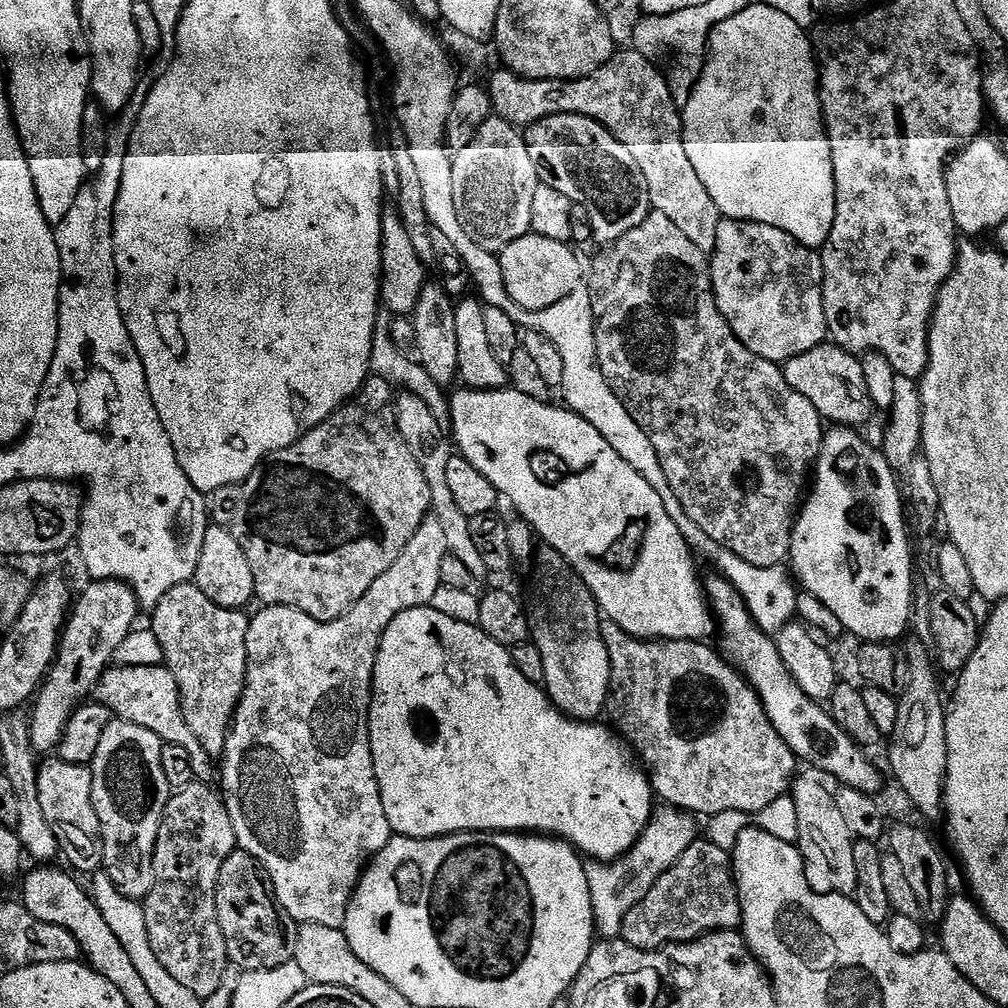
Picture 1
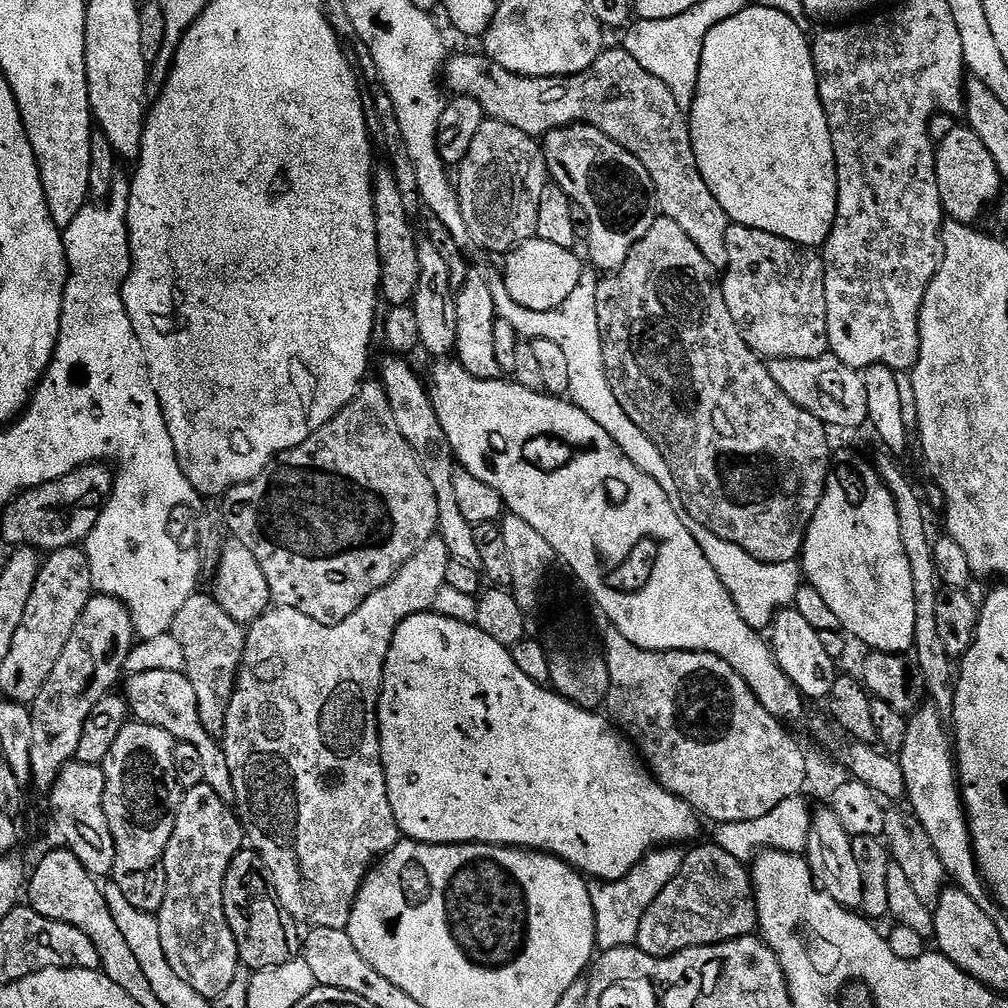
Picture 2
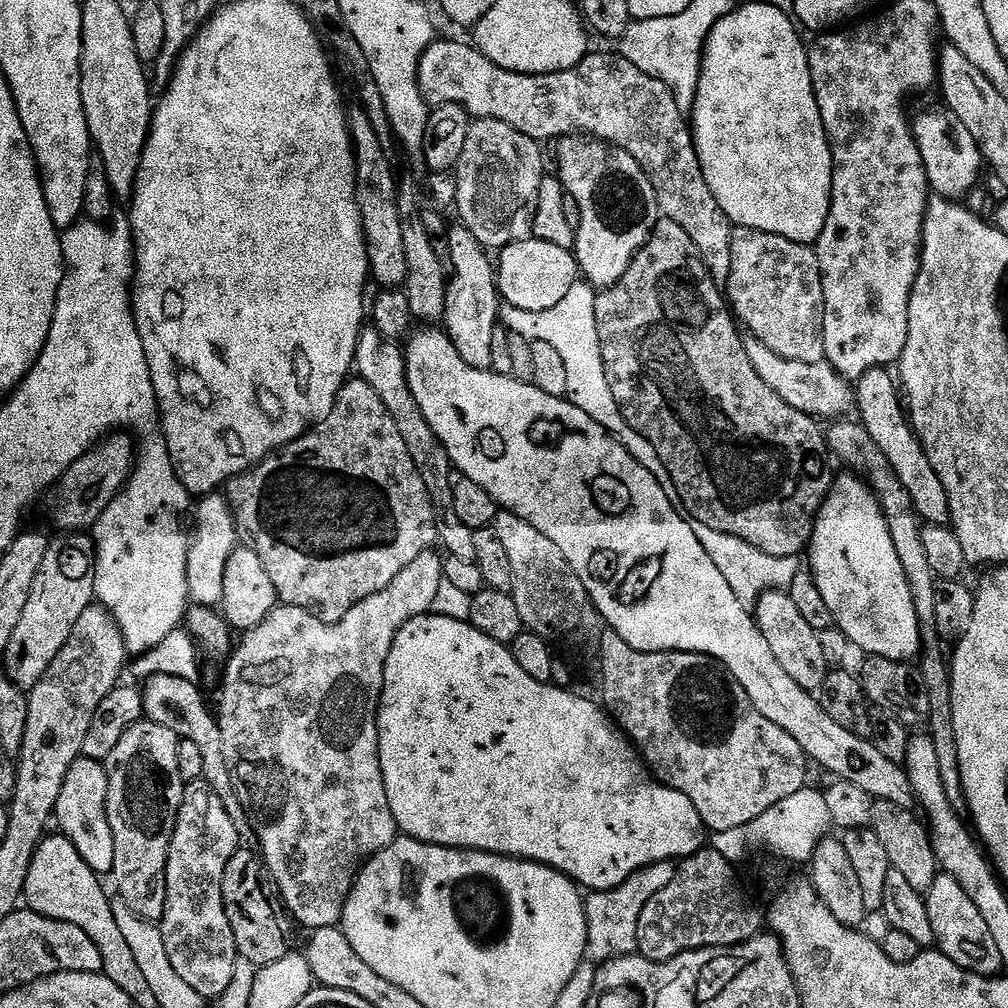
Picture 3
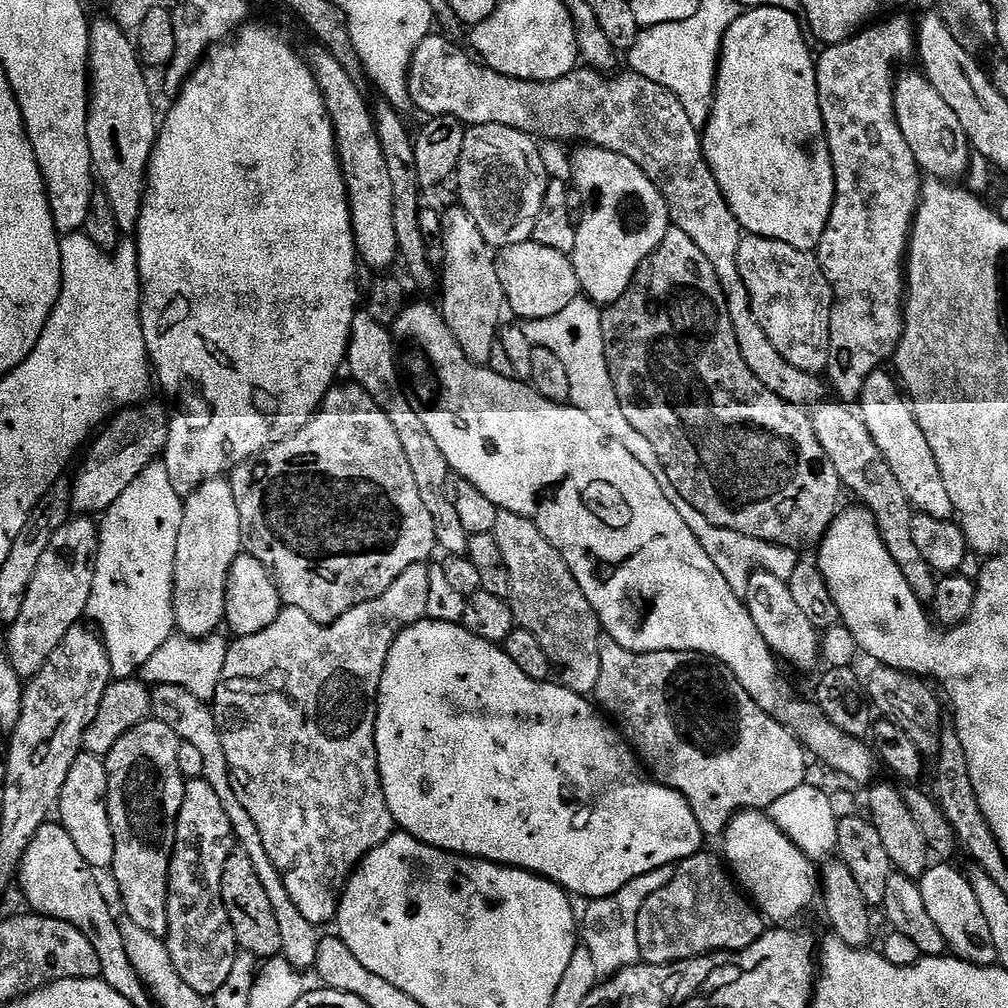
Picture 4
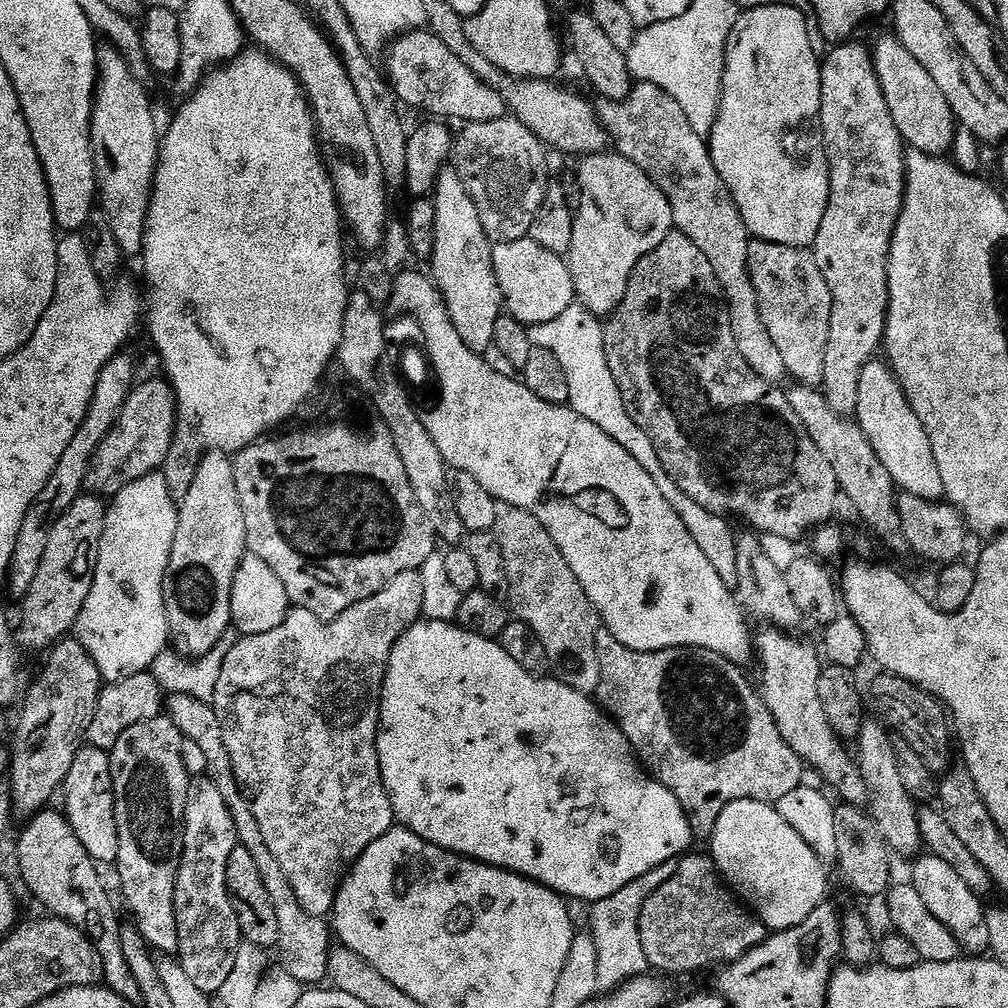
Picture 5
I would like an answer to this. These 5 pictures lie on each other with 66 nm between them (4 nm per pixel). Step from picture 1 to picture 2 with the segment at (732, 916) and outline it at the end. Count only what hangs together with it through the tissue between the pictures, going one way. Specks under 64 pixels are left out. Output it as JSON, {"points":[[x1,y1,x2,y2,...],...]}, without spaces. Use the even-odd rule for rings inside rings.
{"points":[[715,842,699,844,695,845,697,848,692,853,689,851,685,855,676,877,668,883,666,890,662,890,662,894,658,894,658,898,654,898,654,902,650,902,641,919,642,926,634,944,646,954,657,958,676,956,682,950,737,940,757,931,756,894,752,891,752,878,745,861,734,858,734,854,726,854,726,850,722,850]]}

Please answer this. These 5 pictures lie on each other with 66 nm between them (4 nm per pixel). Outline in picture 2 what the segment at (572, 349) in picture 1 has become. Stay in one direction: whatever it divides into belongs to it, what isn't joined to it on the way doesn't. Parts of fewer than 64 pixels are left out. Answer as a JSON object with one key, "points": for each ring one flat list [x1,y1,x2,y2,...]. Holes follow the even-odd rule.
{"points":[[638,426,630,428,630,436,632,436,630,440,622,440,624,442,620,448,622,454,626,454,626,458,630,458,630,462,634,462,634,466,638,466,638,470,650,474,650,478,654,478,654,482,658,482,658,486,662,486,666,498,670,498,670,506,674,506,674,514,678,514,678,518,682,518,682,522,686,522,690,534,694,534,694,542,698,542,698,546,702,546,702,554,706,554,706,562,710,562,710,566,714,566,722,586,726,586,726,590,730,594,738,614,742,614,746,626,750,626,759,633,771,629,776,613,780,609,796,603,796,595,802,583,801,565,796,560,785,564,762,562,758,558,746,554,746,550,742,550,742,546,734,546,734,542,726,542,722,538,718,538,718,534,710,534,710,530,706,530,706,526,694,522,694,518,690,518,690,514,686,514,686,506,682,506,678,485,674,482,674,474,670,474,670,466,666,466,666,460,662,458,662,453,654,446,654,442,650,442,646,438,646,434,642,434,642,430,638,430]]}

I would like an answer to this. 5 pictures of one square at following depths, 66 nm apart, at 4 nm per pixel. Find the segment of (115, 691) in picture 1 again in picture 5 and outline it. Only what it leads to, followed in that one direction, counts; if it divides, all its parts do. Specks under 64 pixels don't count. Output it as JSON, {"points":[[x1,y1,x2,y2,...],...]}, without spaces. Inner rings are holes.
{"points":[[176,694,167,697,166,715,174,722,174,726,178,726,185,740,198,742,200,749,206,753,207,775,222,790,222,798,226,798,226,806,234,818,239,847,250,850,250,854,254,854,254,862,258,862,258,870,266,882,266,890,278,914,278,934,280,935,278,951,280,951,280,960,284,963,281,964,283,971,289,972,301,986,323,985,320,983,328,980,328,955,334,947,334,936,330,931,329,921,310,914,296,901,296,895,286,874,282,874,282,866,278,866,278,858,274,858,274,854,266,846,262,838,262,830,252,813,249,797,237,784,236,775,232,773,230,754,222,738,222,726,218,722,218,714,212,708,211,703,199,701,198,698,188,694]]}

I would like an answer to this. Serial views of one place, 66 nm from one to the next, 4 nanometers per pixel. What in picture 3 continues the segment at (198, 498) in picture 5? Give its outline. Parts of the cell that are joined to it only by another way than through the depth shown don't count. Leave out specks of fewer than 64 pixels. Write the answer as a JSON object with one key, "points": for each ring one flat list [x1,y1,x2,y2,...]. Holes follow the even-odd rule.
{"points":[[209,494,195,505,196,532,191,533,188,545,188,561,186,562,186,582,188,598,193,605,201,608,216,608,222,598,222,582,226,578,226,562,230,562,230,554,238,547,236,523,232,517,232,507,220,494]]}

